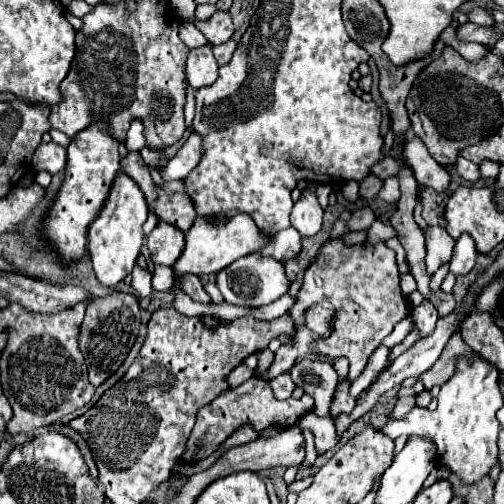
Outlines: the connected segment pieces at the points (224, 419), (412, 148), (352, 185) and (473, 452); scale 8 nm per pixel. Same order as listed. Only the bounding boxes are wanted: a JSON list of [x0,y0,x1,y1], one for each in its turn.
[[183,378,313,460],[403,136,451,192],[341,180,359,204],[381,350,503,484]]

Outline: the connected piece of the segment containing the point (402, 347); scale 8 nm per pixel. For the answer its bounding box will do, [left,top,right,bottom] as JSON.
[391,328,419,360]

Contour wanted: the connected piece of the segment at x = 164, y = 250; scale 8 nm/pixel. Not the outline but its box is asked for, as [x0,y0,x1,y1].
[147,222,185,266]

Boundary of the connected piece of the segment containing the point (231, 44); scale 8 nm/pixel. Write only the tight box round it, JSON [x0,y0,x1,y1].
[213,40,237,66]

